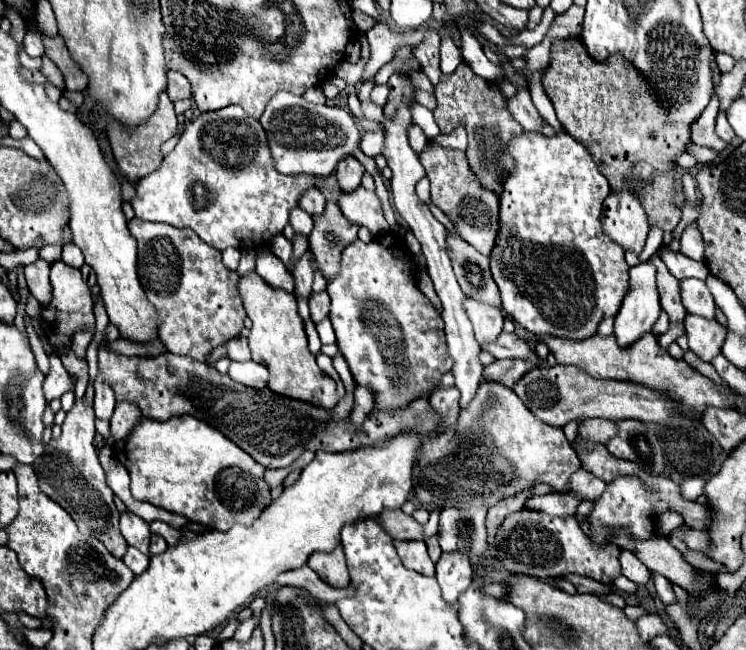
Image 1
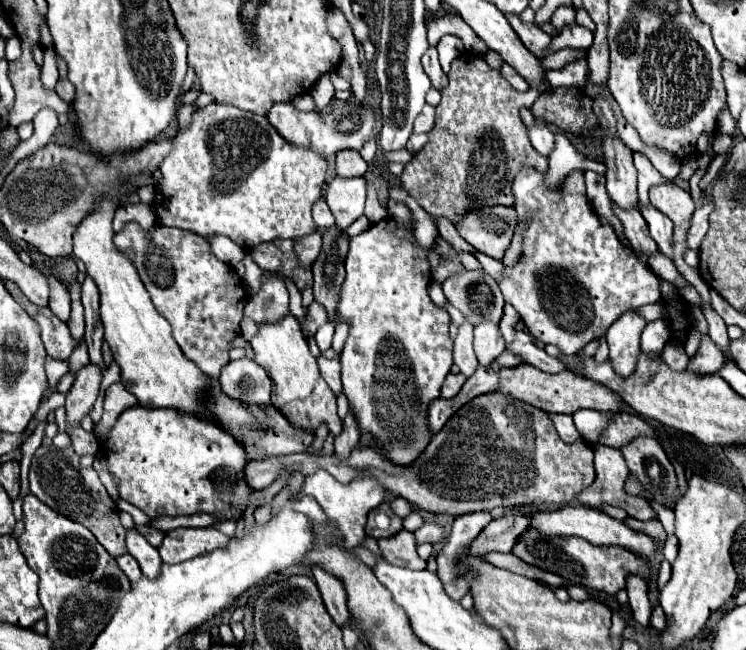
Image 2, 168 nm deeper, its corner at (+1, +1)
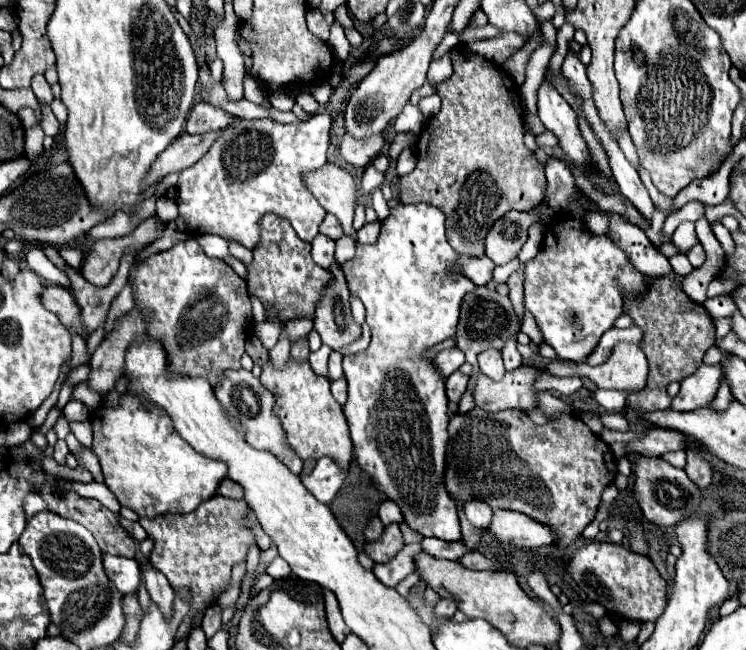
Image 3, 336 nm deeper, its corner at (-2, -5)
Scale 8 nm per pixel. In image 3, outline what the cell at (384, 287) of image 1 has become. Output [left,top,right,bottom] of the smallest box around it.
[342,204,476,542]

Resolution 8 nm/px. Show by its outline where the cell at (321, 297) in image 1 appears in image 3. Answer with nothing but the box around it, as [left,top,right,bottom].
[292,338,310,362]

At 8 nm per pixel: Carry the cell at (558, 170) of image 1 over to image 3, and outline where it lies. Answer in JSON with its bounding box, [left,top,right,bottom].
[526,214,646,362]

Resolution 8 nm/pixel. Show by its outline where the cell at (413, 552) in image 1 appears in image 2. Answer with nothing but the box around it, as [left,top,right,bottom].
[379,530,427,570]

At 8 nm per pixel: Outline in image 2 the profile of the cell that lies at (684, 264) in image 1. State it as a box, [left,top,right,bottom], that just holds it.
[639,206,673,260]

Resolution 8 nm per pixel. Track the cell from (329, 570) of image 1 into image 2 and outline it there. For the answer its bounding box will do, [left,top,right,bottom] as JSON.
[311,564,349,626]

